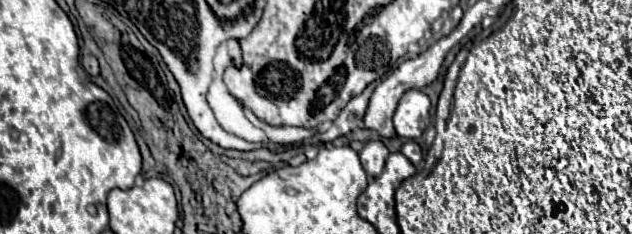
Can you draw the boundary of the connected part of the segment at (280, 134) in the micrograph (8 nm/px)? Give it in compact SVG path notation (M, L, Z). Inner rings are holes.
M242 108L242 110L244 110L244 114L246 114L246 118L248 118L256 128L264 130L268 142L272 142L272 144L290 146L290 144L298 144L298 142L302 142L302 140L306 140L306 138L310 138L314 134L318 133L318 129L286 128L286 126L276 128L276 126L268 126L266 122L258 120L258 118L248 110L248 108Z

